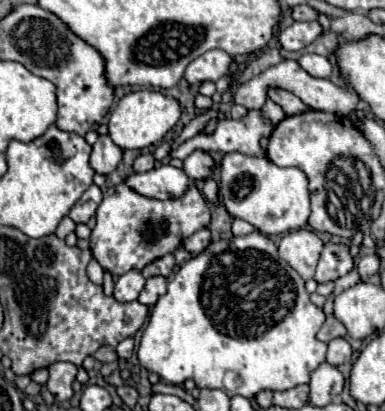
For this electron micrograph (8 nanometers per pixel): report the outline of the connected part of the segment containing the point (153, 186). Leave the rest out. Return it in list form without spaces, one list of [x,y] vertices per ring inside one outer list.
[[[160,164],[144,174],[132,174],[126,178],[126,184],[132,190],[156,200],[180,198],[194,186],[184,170],[170,164]]]

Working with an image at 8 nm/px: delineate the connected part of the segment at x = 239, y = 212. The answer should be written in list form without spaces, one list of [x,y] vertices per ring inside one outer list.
[[[226,154],[222,158],[220,198],[226,210],[240,220],[254,224],[262,234],[282,234],[306,226],[310,218],[308,178],[298,168],[280,168],[266,156],[252,158],[246,154]]]

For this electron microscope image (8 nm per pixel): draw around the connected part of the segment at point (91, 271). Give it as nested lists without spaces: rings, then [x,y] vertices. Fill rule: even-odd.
[[[92,259],[89,262],[87,266],[87,275],[92,282],[102,286],[104,272],[102,267],[99,265],[99,263],[95,259]]]

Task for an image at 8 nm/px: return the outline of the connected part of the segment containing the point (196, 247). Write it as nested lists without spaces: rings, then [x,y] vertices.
[[[200,228],[198,232],[194,232],[192,236],[182,240],[182,248],[192,254],[200,254],[208,244],[210,244],[210,230],[208,228]]]

